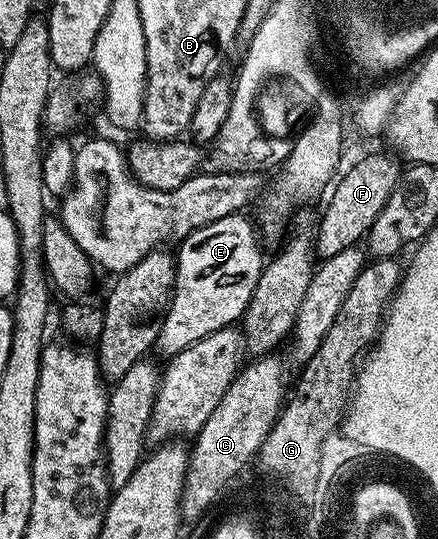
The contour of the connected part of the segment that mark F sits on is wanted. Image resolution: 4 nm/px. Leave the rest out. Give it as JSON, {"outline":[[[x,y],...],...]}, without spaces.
{"outline":[[[383,152],[363,156],[339,182],[337,180],[334,183],[331,198],[320,222],[318,220],[315,226],[315,252],[318,259],[324,260],[339,254],[341,250],[356,247],[366,237],[373,222],[377,222],[377,214],[385,210],[385,202],[389,202],[389,194],[393,194],[401,175],[400,161],[391,156]]]}

